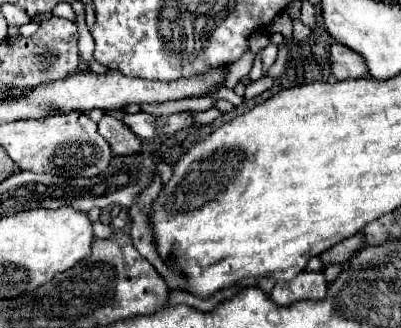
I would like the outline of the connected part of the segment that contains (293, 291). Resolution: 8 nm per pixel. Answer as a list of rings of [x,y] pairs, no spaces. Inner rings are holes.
[[[301,272],[295,280],[279,280],[271,292],[271,300],[279,306],[291,306],[299,300],[323,300],[327,294],[327,282],[323,272]]]

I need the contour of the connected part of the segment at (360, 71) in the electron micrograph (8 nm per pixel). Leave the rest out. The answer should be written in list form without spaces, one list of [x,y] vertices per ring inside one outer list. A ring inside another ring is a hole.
[[[331,44],[329,60],[331,60],[331,74],[337,80],[365,78],[365,74],[367,74],[367,66],[365,66],[363,58],[357,52],[353,52],[341,44]]]

